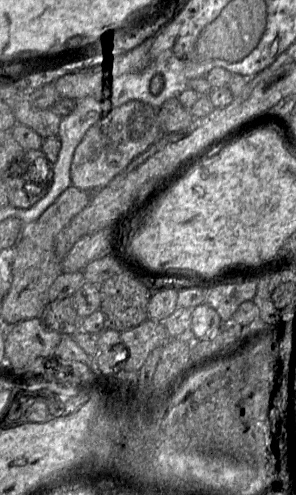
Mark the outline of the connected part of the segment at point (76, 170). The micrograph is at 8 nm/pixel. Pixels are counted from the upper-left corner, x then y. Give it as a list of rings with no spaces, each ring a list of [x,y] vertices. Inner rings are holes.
[[[131,100],[113,108],[92,125],[74,150],[70,168],[71,185],[88,192],[106,186],[163,135],[159,109],[139,100]]]

